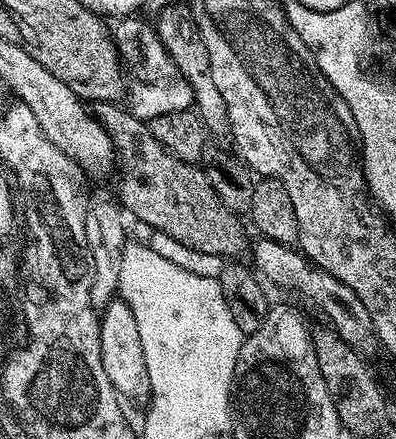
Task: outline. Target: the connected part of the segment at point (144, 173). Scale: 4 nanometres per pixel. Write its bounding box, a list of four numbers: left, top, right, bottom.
[111,109,243,257]

